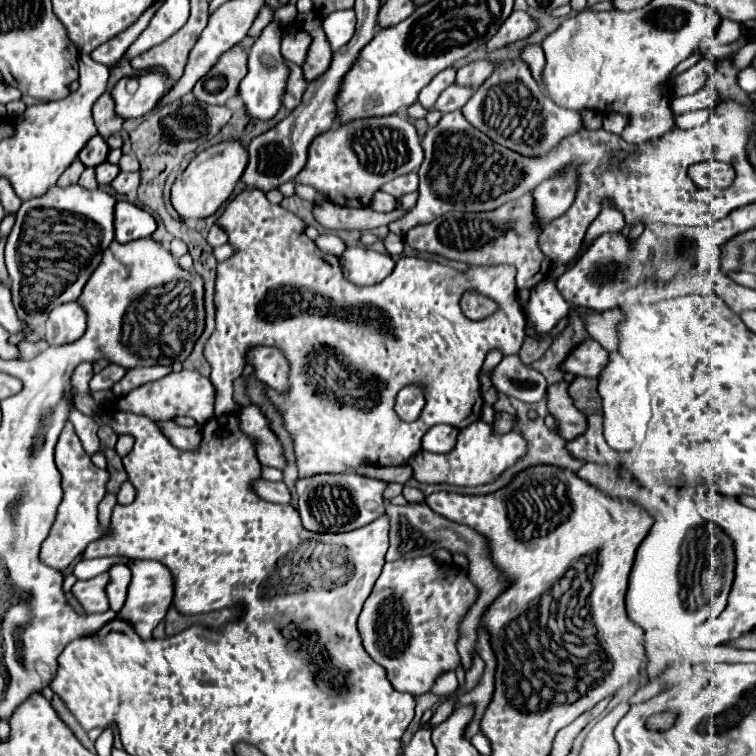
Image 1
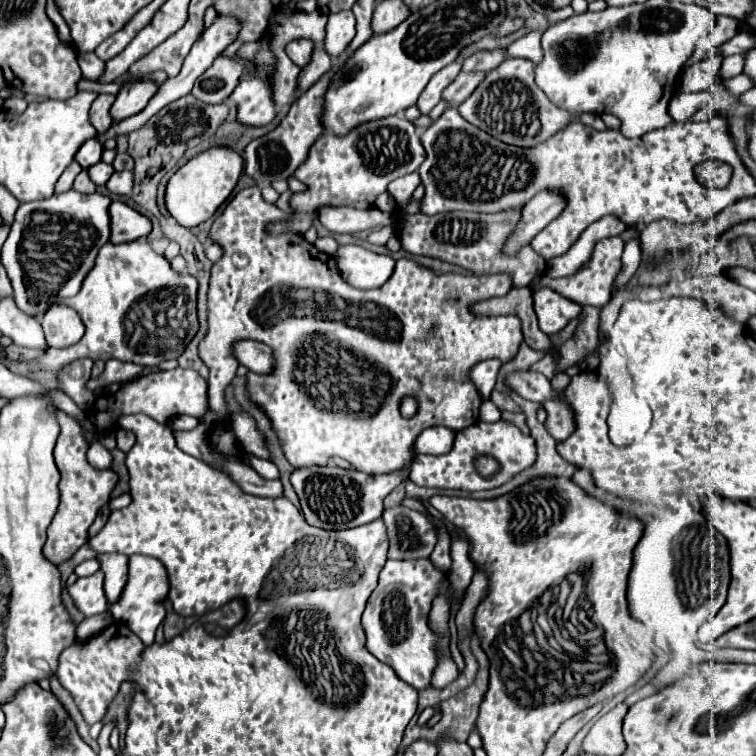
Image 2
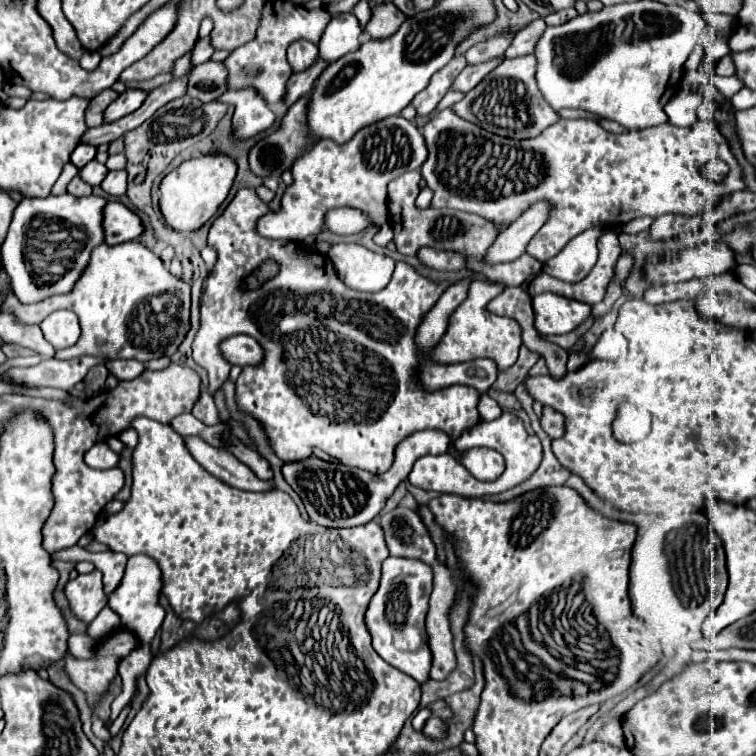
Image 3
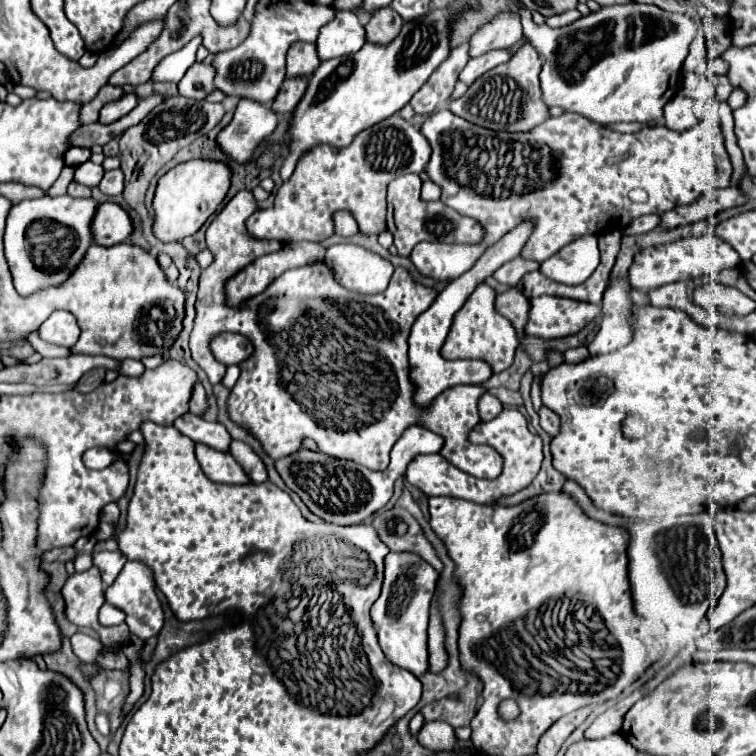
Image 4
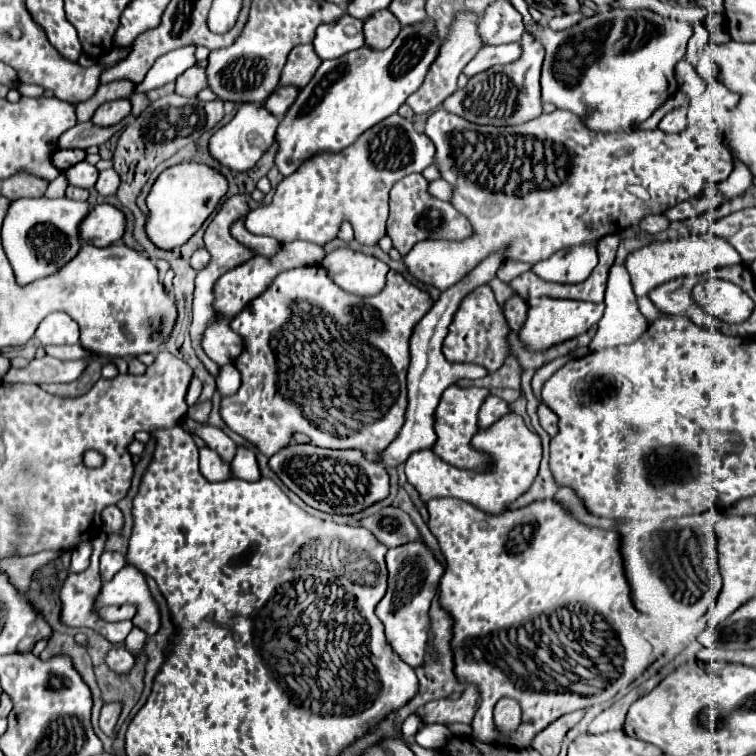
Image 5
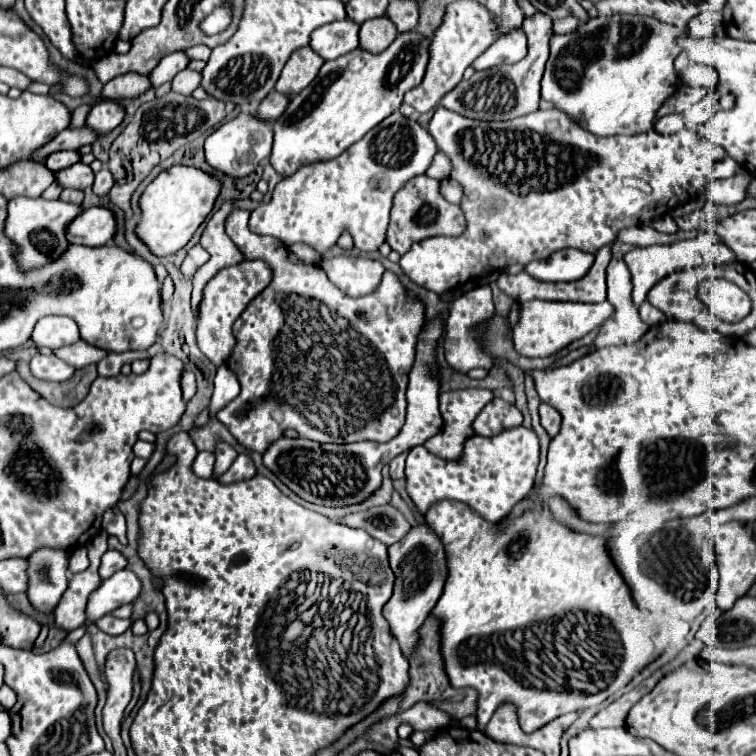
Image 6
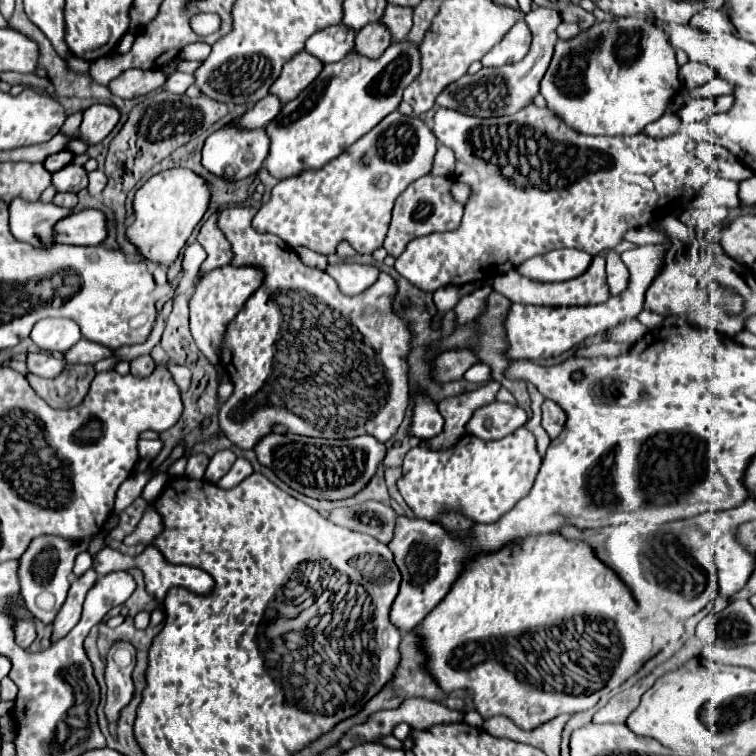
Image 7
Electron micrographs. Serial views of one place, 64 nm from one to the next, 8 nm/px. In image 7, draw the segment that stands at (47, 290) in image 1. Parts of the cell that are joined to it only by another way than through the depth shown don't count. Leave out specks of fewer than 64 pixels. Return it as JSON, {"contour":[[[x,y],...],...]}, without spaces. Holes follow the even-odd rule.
{"contour":[[[14,198],[10,202],[10,232],[16,240],[34,248],[54,244],[54,224],[70,216],[70,208],[56,206],[54,202],[28,202]]]}

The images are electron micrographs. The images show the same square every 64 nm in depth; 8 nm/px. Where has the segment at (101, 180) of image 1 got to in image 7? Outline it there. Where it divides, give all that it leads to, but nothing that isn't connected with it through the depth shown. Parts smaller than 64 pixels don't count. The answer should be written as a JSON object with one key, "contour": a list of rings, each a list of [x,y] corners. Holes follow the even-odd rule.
{"contour":[[[70,164],[52,174],[52,184],[58,192],[80,192],[88,186],[88,172],[84,166]]]}

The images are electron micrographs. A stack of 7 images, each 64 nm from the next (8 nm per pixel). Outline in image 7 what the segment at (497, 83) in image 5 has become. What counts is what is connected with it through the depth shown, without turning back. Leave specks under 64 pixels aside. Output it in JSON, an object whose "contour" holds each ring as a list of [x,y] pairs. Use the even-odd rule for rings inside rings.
{"contour":[[[536,8],[524,16],[524,22],[532,32],[530,52],[526,54],[524,60],[520,60],[518,64],[506,64],[500,68],[482,68],[474,76],[464,74],[460,80],[450,84],[450,88],[446,88],[446,92],[442,92],[438,96],[436,104],[462,112],[462,114],[468,114],[468,116],[478,116],[478,118],[510,116],[510,114],[516,114],[516,112],[524,110],[526,106],[530,106],[534,96],[540,90],[540,80],[552,60],[554,44],[558,40],[556,26],[562,22],[562,18],[558,16],[558,12],[550,12],[548,8]]]}

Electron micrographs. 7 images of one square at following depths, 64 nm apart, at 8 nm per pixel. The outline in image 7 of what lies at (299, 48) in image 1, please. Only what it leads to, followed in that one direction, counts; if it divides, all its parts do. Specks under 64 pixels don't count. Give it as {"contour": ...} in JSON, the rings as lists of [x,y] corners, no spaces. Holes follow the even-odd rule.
{"contour":[[[302,50],[284,64],[282,74],[272,84],[270,92],[280,96],[282,104],[286,104],[294,100],[320,72],[322,72],[322,62],[316,56],[310,56],[306,50]]]}

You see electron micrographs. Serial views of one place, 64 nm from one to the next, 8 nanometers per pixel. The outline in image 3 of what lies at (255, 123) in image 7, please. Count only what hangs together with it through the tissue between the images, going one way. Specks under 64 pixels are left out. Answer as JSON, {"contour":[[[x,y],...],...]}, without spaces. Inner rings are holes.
{"contour":[[[318,58],[310,68],[302,70],[302,72],[296,72],[294,78],[288,80],[288,92],[286,92],[286,106],[292,106],[300,96],[308,94],[316,82],[316,78],[322,74],[322,70],[326,70],[326,60]]]}

